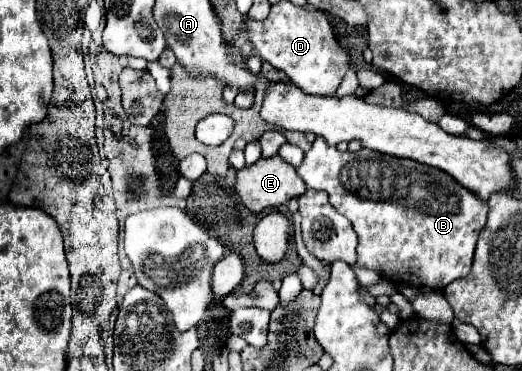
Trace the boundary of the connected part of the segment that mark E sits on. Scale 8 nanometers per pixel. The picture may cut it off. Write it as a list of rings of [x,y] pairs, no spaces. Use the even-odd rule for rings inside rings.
[[[279,155],[269,157],[269,159],[259,159],[255,165],[243,167],[241,171],[237,171],[237,181],[235,181],[235,191],[241,197],[243,205],[247,209],[251,209],[253,213],[259,213],[267,207],[279,207],[285,205],[291,197],[303,195],[305,193],[305,183],[303,179],[297,175],[295,167],[285,163]]]

